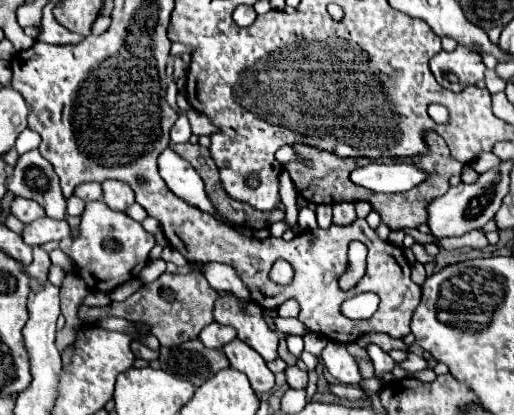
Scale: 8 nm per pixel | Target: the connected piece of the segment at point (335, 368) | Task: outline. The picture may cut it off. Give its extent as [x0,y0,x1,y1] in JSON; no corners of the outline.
[321,340,361,384]

